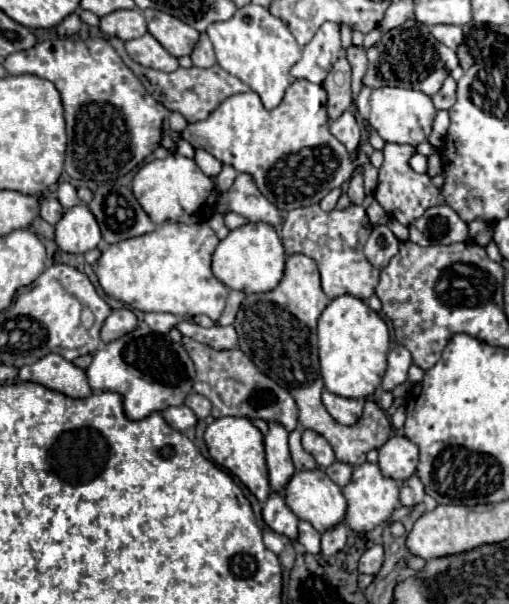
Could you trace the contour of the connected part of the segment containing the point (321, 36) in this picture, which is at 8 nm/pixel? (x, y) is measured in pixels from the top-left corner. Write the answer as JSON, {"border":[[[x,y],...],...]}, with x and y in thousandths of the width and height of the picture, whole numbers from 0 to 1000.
{"border":[[[637,36],[617,56],[617,63],[593,79],[593,96],[574,109],[570,123],[578,129],[633,139],[668,89],[668,46],[656,36]]]}

